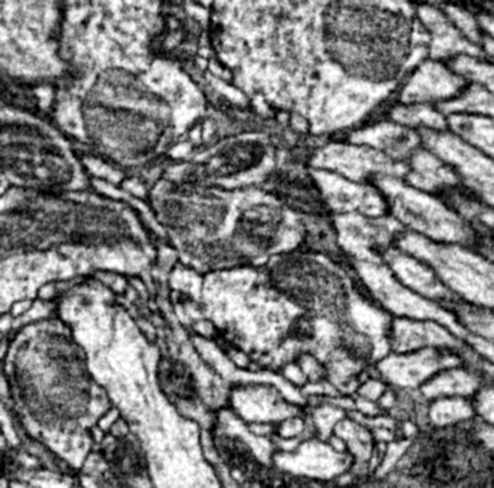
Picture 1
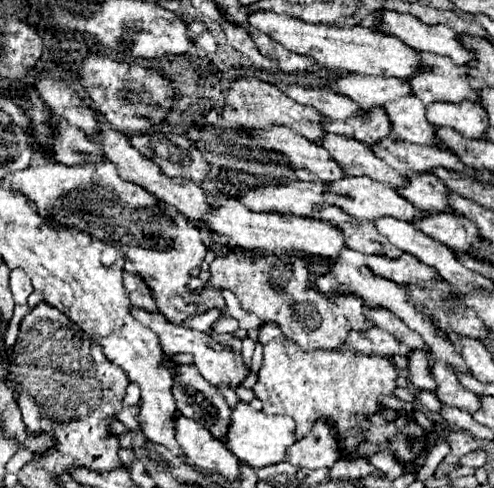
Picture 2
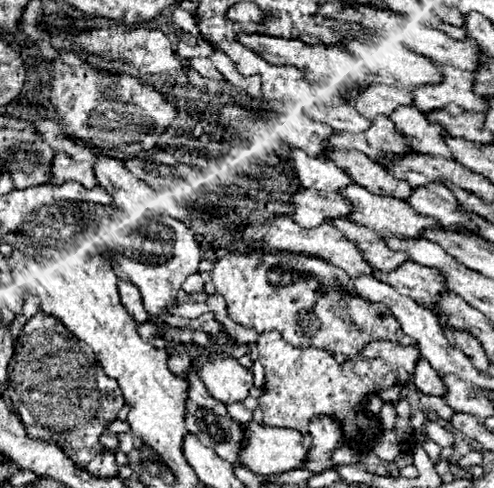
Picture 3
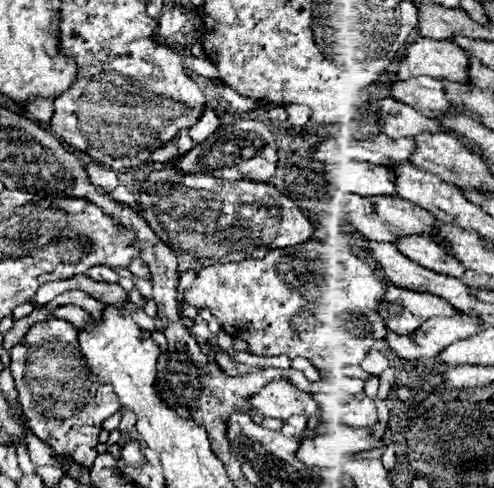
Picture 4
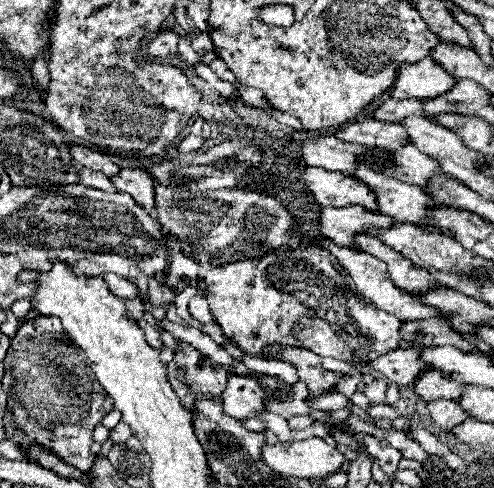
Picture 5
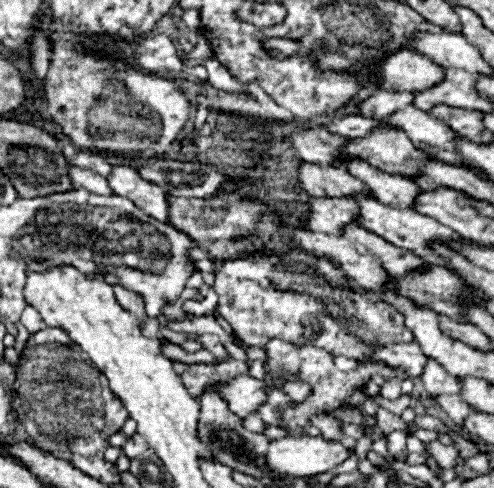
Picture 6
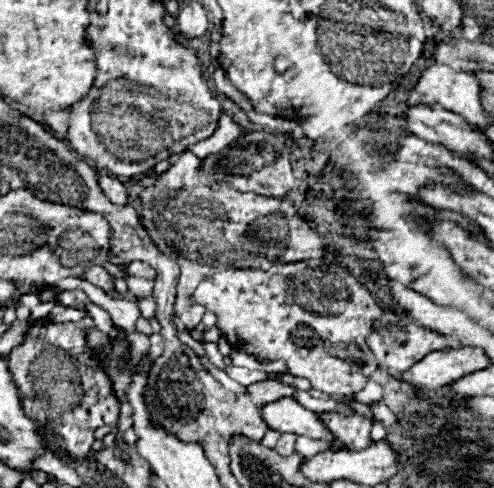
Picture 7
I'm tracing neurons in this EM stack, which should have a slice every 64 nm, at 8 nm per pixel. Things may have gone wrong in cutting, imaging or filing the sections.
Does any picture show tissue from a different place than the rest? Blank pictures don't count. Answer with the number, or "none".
none

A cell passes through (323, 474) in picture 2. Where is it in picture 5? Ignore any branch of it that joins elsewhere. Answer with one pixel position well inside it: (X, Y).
(339, 480)

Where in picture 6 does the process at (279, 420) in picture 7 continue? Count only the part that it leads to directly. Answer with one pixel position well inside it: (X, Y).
(244, 394)

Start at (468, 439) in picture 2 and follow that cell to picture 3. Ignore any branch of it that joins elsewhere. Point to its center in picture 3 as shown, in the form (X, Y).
(462, 448)

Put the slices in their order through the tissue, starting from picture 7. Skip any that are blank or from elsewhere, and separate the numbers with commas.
7, 4, 1, 5, 6, 3, 2

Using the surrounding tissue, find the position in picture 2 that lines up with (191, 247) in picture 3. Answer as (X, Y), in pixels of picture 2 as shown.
(194, 238)

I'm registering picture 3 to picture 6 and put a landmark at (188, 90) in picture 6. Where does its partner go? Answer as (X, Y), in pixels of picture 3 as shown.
(184, 89)

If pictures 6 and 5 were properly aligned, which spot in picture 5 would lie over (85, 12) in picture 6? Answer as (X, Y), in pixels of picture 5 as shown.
(90, 3)

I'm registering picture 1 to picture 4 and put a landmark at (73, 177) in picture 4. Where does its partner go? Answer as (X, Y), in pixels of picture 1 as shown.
(78, 176)

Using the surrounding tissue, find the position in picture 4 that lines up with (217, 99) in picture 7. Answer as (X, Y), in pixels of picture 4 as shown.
(204, 90)

